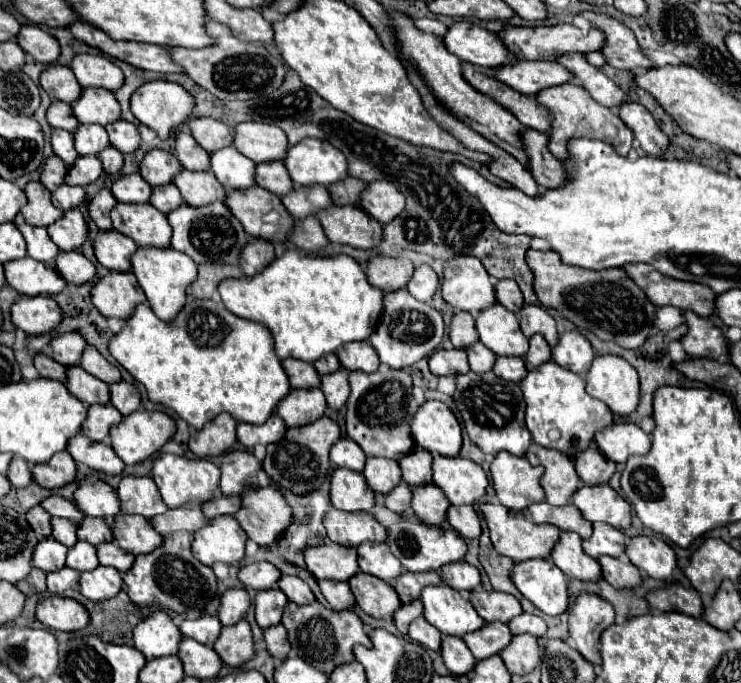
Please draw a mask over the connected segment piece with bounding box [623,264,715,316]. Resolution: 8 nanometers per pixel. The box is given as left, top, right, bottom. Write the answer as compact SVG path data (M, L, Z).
M625 264L623 270L655 306L675 306L681 310L693 310L697 312L697 316L709 316L713 312L715 292L711 292L703 284L663 276L649 264Z

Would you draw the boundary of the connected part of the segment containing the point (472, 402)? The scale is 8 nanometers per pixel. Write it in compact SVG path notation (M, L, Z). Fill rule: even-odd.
M475 372L459 374L457 392L453 394L453 398L455 398L457 410L463 416L469 438L485 454L499 454L505 450L513 456L525 456L533 438L525 426L525 400L519 384L507 382L495 376L493 372L487 372L487 376L479 376Z

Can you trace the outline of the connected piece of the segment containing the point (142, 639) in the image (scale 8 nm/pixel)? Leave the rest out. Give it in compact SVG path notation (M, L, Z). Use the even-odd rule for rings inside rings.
M155 612L133 630L133 640L135 648L143 652L147 660L155 660L175 656L179 652L183 634L179 632L179 626L173 624L171 616L165 612Z

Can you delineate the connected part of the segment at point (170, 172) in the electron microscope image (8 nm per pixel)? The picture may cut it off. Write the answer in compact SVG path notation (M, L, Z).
M151 150L141 162L141 176L151 186L171 184L173 178L183 170L179 160L167 150Z

